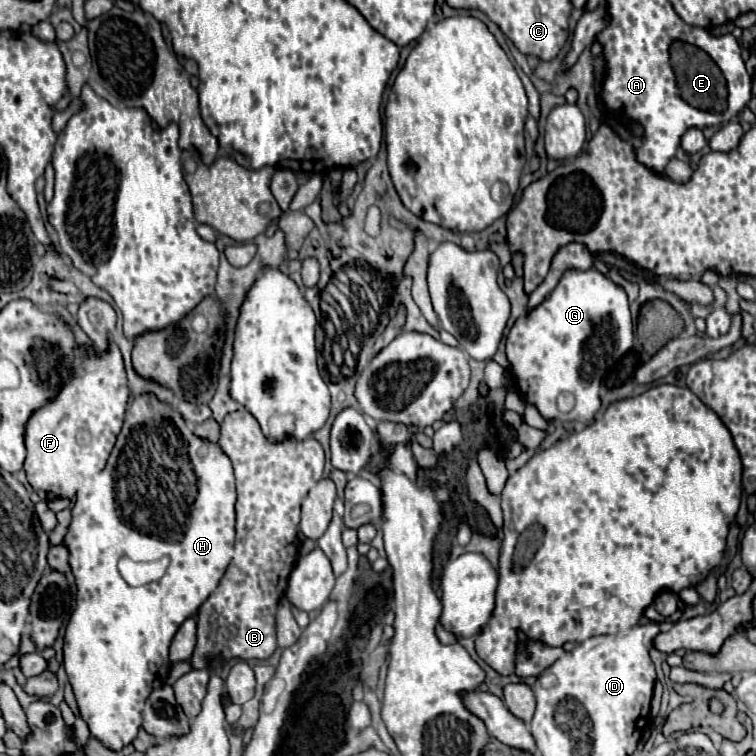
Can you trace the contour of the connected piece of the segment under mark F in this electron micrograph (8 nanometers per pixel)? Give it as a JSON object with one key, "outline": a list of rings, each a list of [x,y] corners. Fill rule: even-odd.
{"outline":[[[110,342],[110,350],[100,356],[96,356],[94,350],[88,350],[88,358],[80,362],[80,368],[84,370],[84,376],[74,374],[56,400],[34,412],[26,424],[28,456],[24,470],[34,492],[44,502],[74,498],[86,476],[104,470],[108,454],[124,424],[128,386],[118,346]]]}

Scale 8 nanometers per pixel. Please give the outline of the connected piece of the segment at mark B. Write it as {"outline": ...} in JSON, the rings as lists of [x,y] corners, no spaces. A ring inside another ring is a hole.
{"outline":[[[236,410],[226,414],[224,422],[220,424],[218,446],[232,460],[236,474],[236,544],[234,558],[226,574],[222,576],[218,588],[206,598],[206,602],[198,610],[198,642],[190,664],[192,668],[202,670],[210,668],[218,660],[266,660],[276,650],[276,610],[286,590],[288,576],[298,560],[300,504],[308,490],[322,478],[324,470],[324,450],[316,438],[310,436],[304,440],[294,440],[292,436],[288,436],[282,442],[270,442],[248,410]]]}

